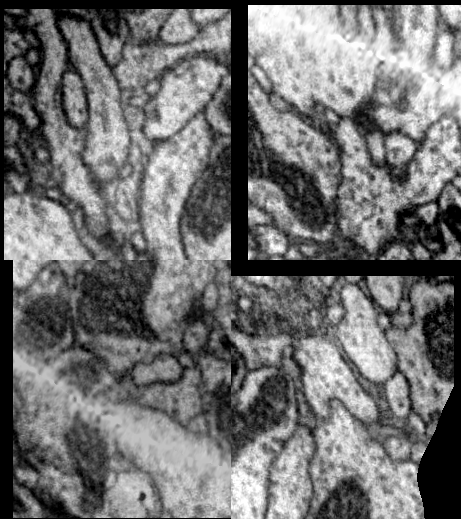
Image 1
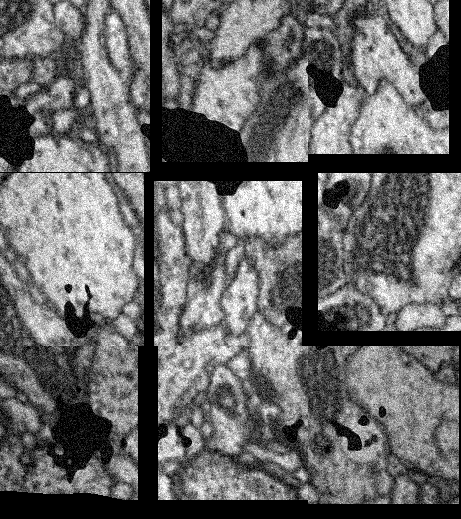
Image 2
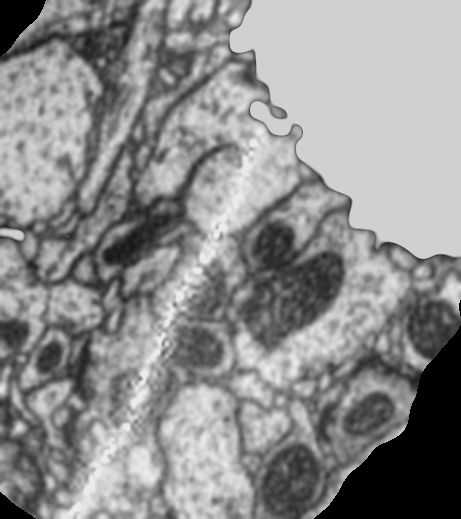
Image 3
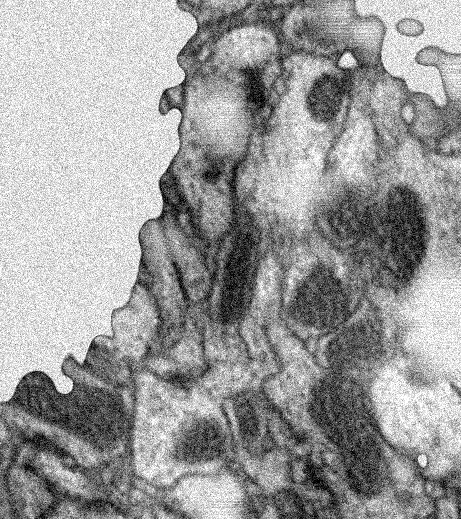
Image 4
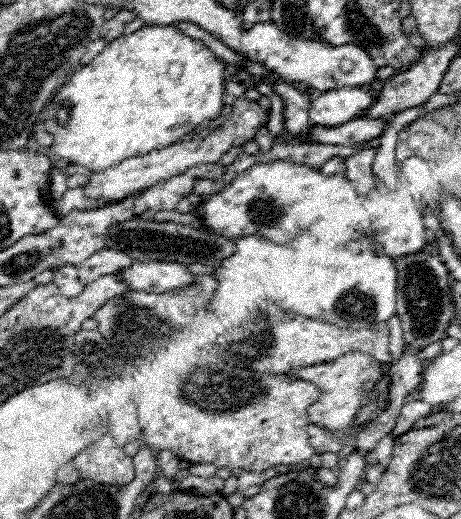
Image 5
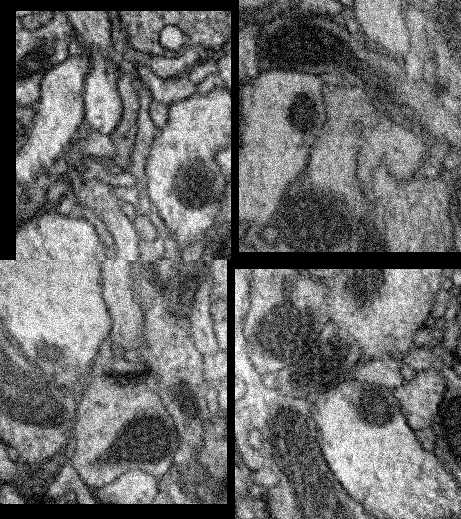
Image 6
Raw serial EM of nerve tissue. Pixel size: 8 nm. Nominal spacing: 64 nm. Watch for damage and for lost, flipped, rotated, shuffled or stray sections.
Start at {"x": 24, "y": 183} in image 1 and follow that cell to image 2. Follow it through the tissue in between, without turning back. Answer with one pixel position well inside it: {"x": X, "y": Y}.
{"x": 63, "y": 119}

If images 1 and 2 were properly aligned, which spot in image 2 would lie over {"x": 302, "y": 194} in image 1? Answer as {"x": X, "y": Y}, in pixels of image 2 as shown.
{"x": 54, "y": 373}

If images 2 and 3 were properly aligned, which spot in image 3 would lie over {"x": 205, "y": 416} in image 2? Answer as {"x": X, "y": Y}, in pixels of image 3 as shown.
{"x": 16, "y": 369}

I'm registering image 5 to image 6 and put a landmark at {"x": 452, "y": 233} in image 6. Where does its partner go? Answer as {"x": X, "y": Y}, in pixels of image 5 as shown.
{"x": 258, "y": 471}

